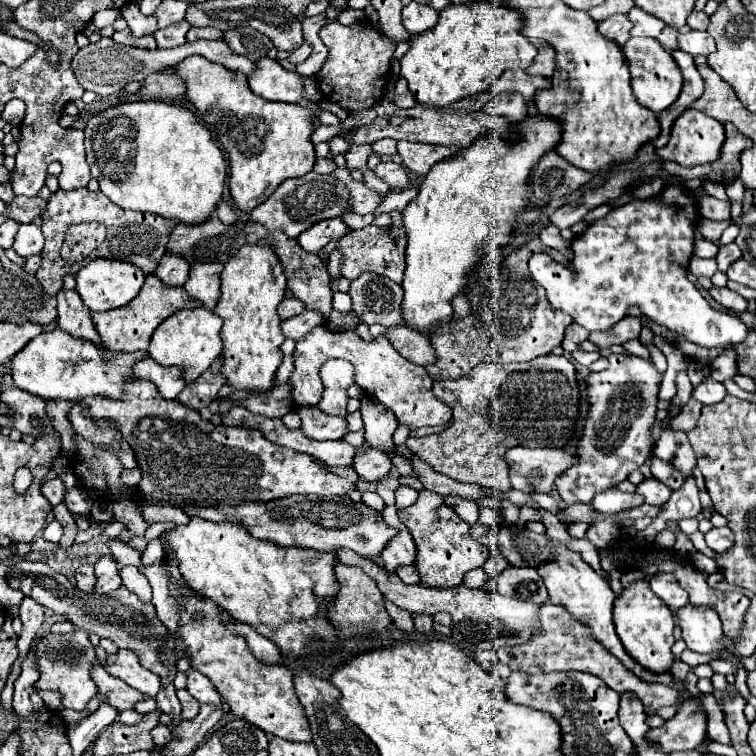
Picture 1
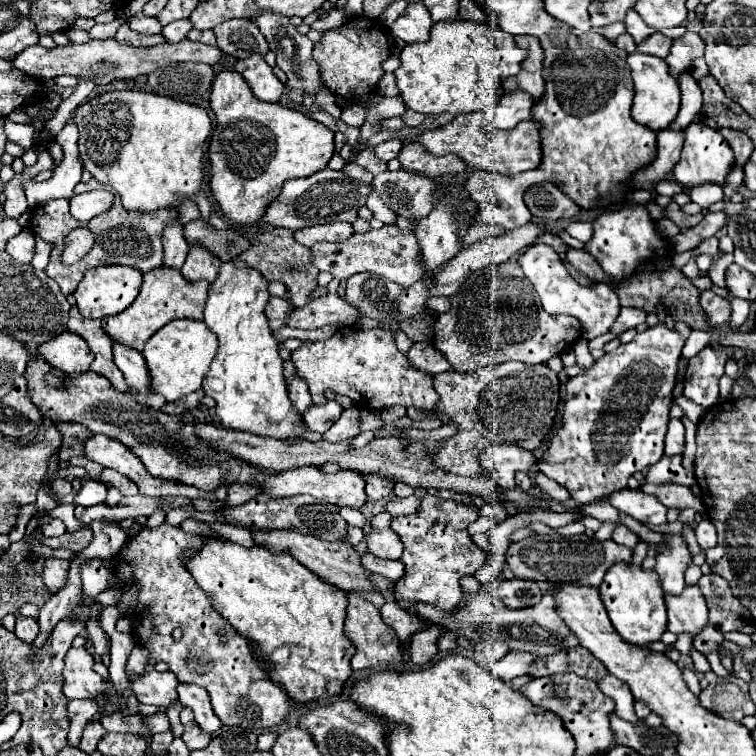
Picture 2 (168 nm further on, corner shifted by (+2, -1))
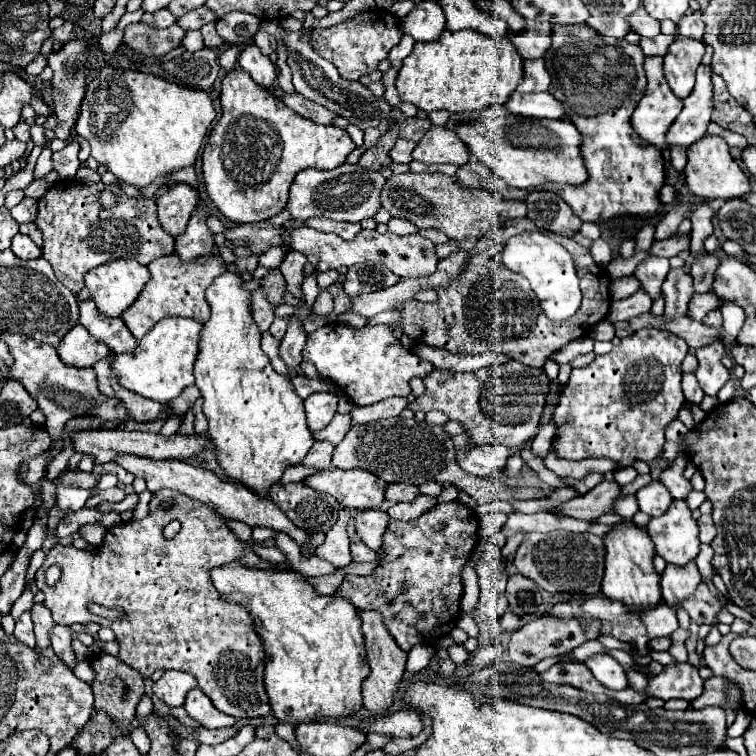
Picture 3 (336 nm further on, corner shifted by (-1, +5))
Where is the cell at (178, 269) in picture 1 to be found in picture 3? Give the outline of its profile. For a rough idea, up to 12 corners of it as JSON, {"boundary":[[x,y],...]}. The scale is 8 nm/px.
{"boundary":[[188,184],[158,198],[158,220],[172,238],[196,208],[198,192]]}

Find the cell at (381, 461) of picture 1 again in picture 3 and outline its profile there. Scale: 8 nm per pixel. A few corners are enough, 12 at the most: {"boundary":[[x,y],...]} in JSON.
{"boundary":[[388,484],[384,498],[412,502],[418,488],[410,484]]}

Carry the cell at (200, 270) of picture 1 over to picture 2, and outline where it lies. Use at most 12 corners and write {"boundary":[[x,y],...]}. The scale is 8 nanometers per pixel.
{"boundary":[[191,244],[181,274],[191,282],[213,282],[221,260],[201,244]]}

